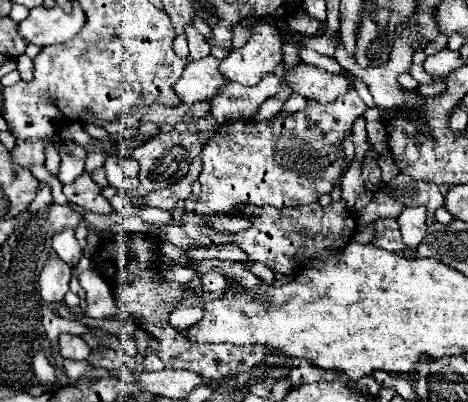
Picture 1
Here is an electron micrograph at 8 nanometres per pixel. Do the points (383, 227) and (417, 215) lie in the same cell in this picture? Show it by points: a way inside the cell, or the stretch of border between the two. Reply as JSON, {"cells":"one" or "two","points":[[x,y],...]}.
{"cells":"two","points":[[397,219],[399,229],[401,232],[401,237],[404,241],[404,244],[406,244],[406,246],[409,246],[410,248],[417,249]]}

